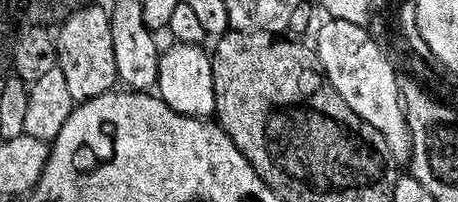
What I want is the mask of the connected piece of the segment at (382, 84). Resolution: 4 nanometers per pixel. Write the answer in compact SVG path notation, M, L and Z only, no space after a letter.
M333 18L324 21L319 35L313 41L313 49L319 55L319 63L323 74L327 77L327 83L334 88L389 144L392 155L396 159L406 159L411 153L411 133L407 127L407 117L403 111L403 100L401 97L401 81L395 75L387 54L375 43L375 38L370 34L367 26L358 26L349 20Z

